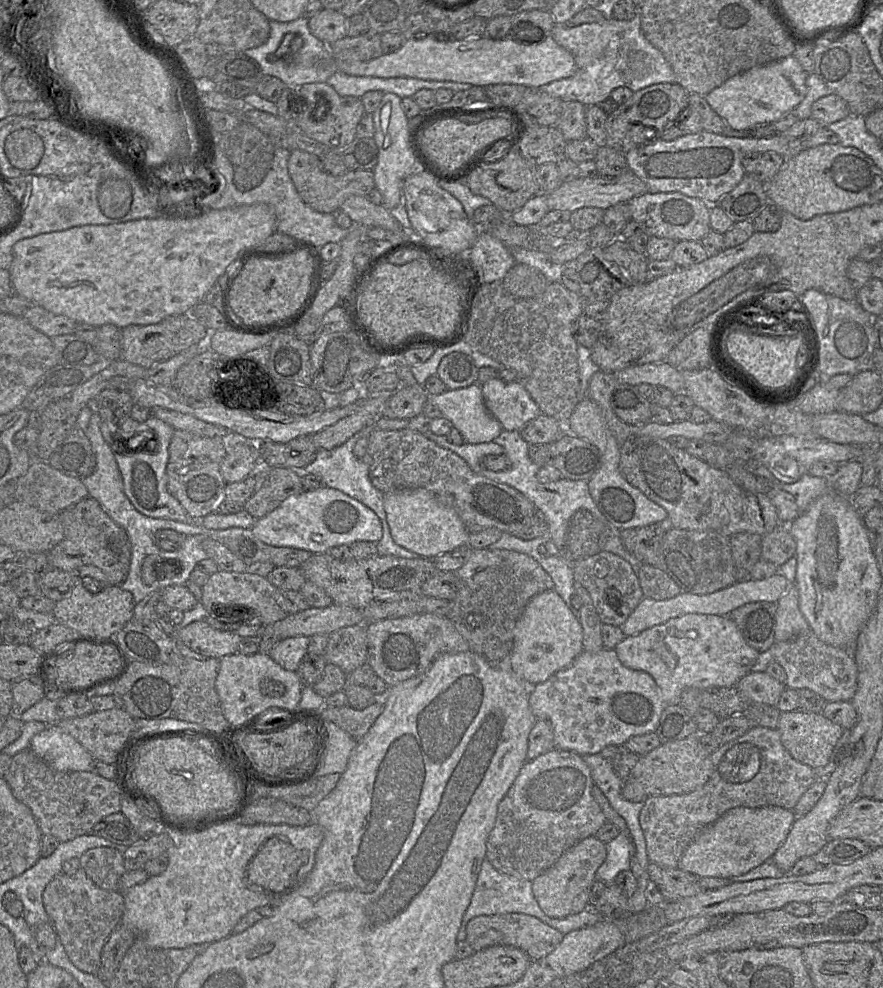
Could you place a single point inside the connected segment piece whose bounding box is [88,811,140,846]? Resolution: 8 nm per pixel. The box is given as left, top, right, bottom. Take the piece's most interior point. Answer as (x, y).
(116, 828)

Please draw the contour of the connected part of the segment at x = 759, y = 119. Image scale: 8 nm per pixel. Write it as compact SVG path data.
M791 55L768 64L755 66L729 78L705 95L705 99L725 123L734 130L744 130L756 124L773 124L786 113L793 111L804 99L807 93L807 75L797 59Z

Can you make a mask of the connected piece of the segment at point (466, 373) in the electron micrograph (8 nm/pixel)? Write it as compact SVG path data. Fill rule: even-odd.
M451 352L445 355L436 373L446 389L458 389L474 384L477 382L477 374L478 368L472 358L462 352Z

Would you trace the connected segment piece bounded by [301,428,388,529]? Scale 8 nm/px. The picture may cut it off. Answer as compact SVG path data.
M367 428L355 433L343 444L334 447L333 449L319 448L315 459L305 466L301 472L320 476L323 480L323 485L338 489L368 506L377 514L382 523L382 528L385 529L385 525L387 525L388 522L384 509L384 493L375 488L371 483L368 458L358 458L353 453L353 447L357 440L366 434Z

